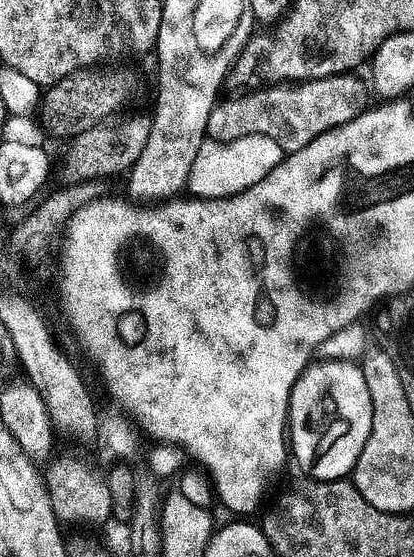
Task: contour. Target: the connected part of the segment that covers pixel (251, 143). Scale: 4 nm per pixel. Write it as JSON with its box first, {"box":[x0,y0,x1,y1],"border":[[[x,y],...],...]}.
{"box":[189,135,284,200],"border":[[[245,135],[233,143],[217,143],[206,140],[201,147],[195,163],[192,165],[189,189],[196,198],[217,200],[249,192],[274,174],[276,167],[284,162],[282,147],[267,135]]]}

